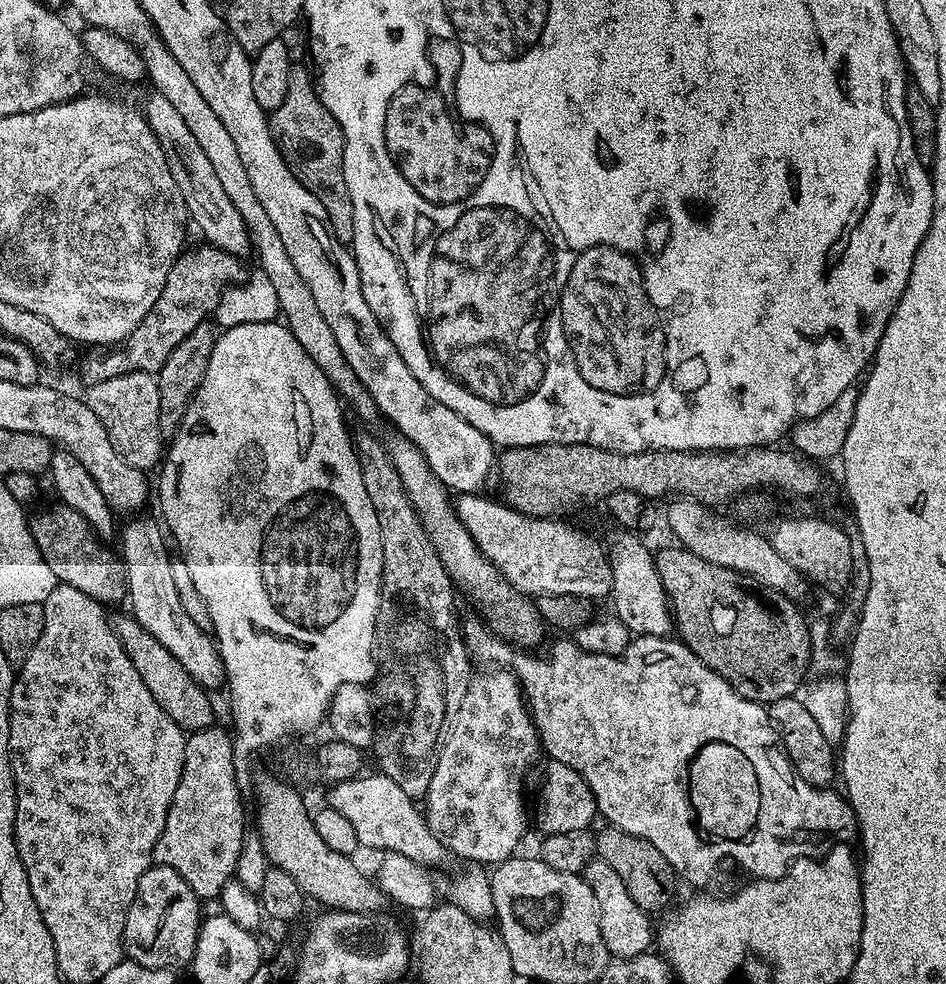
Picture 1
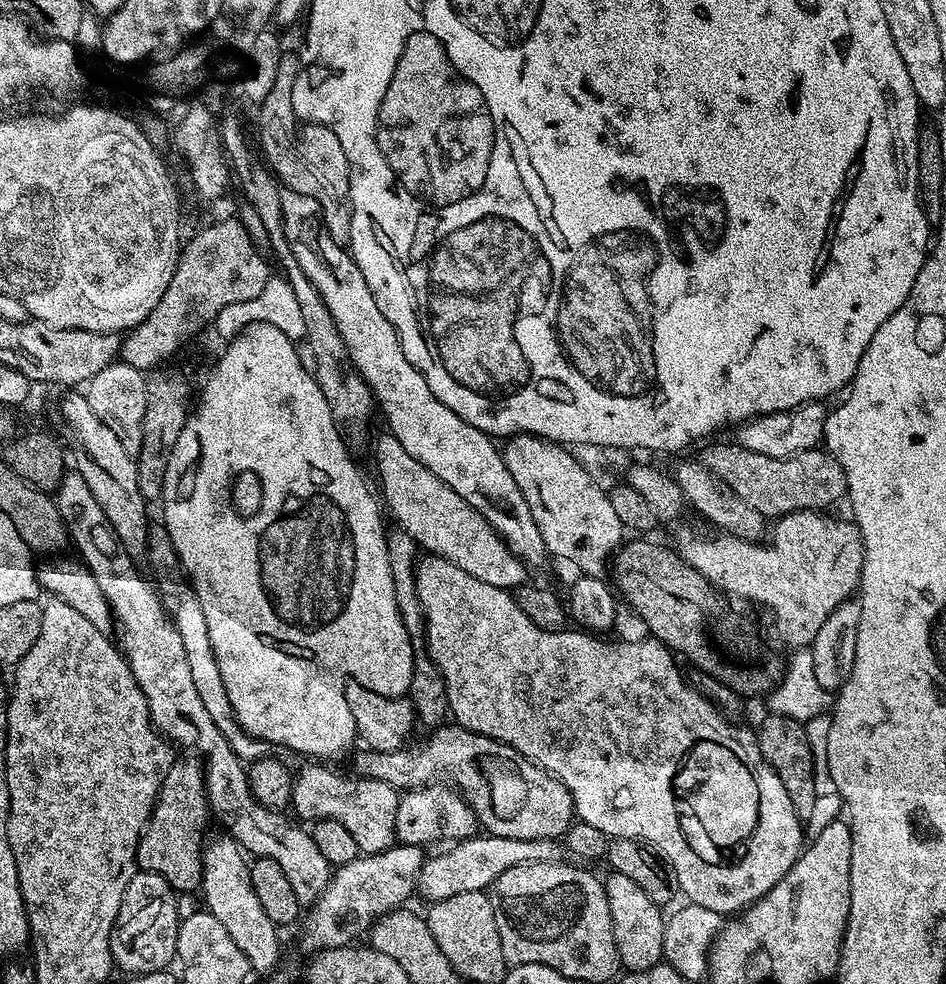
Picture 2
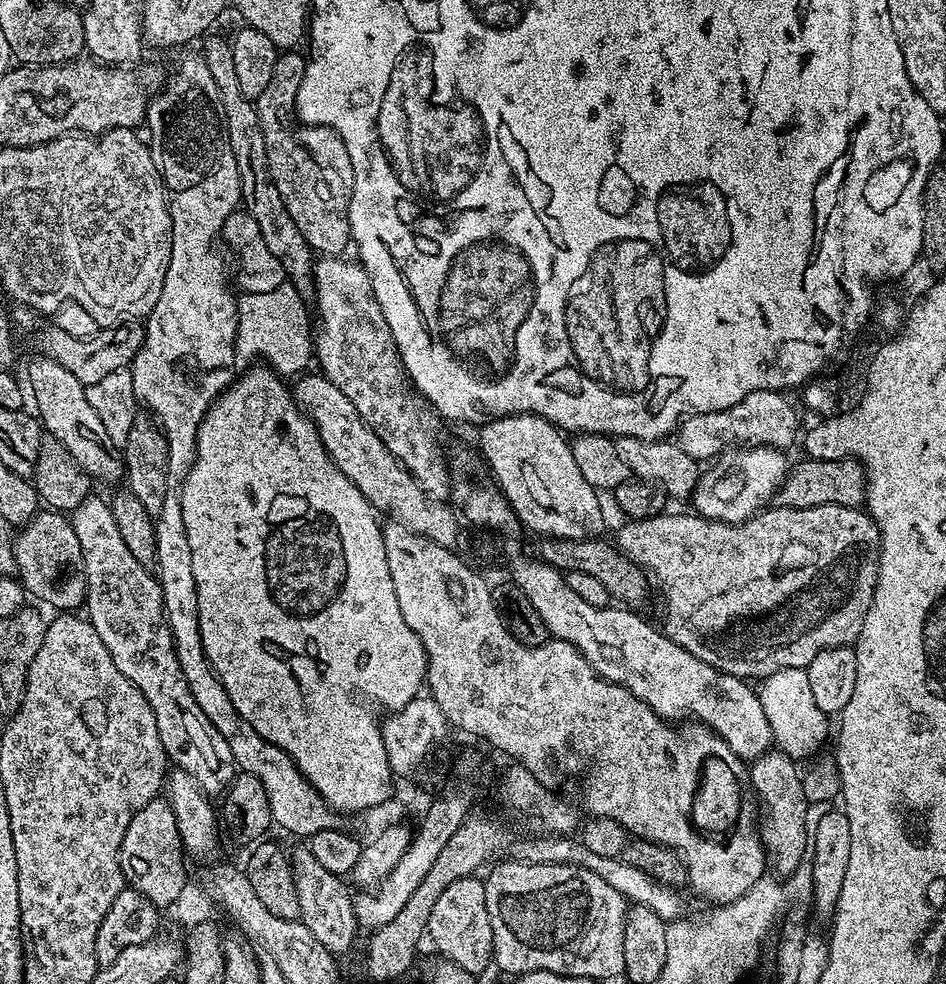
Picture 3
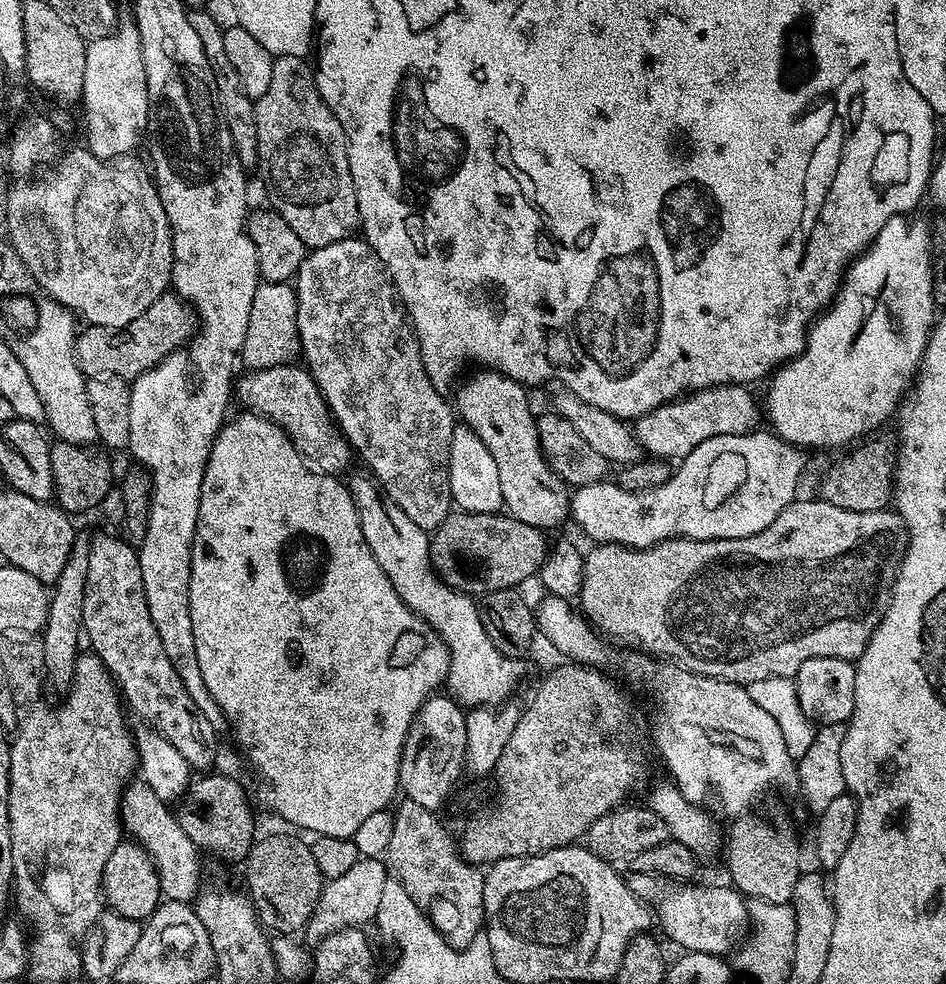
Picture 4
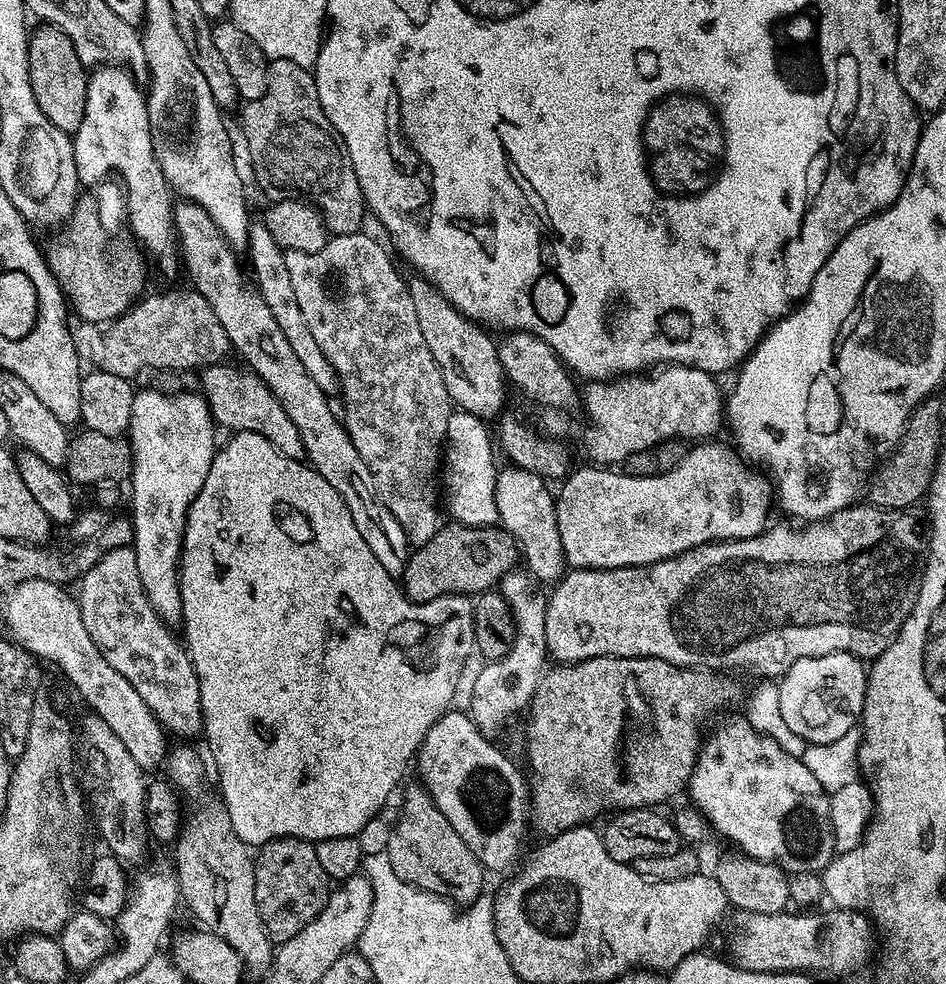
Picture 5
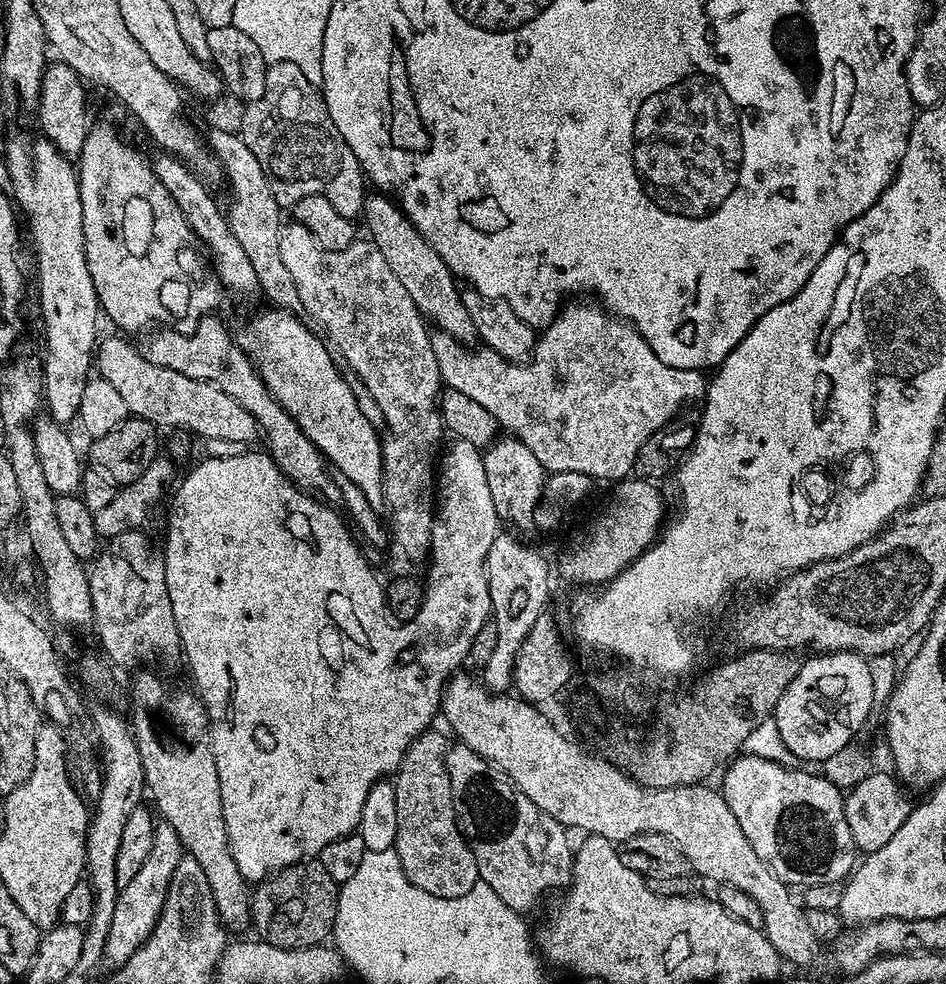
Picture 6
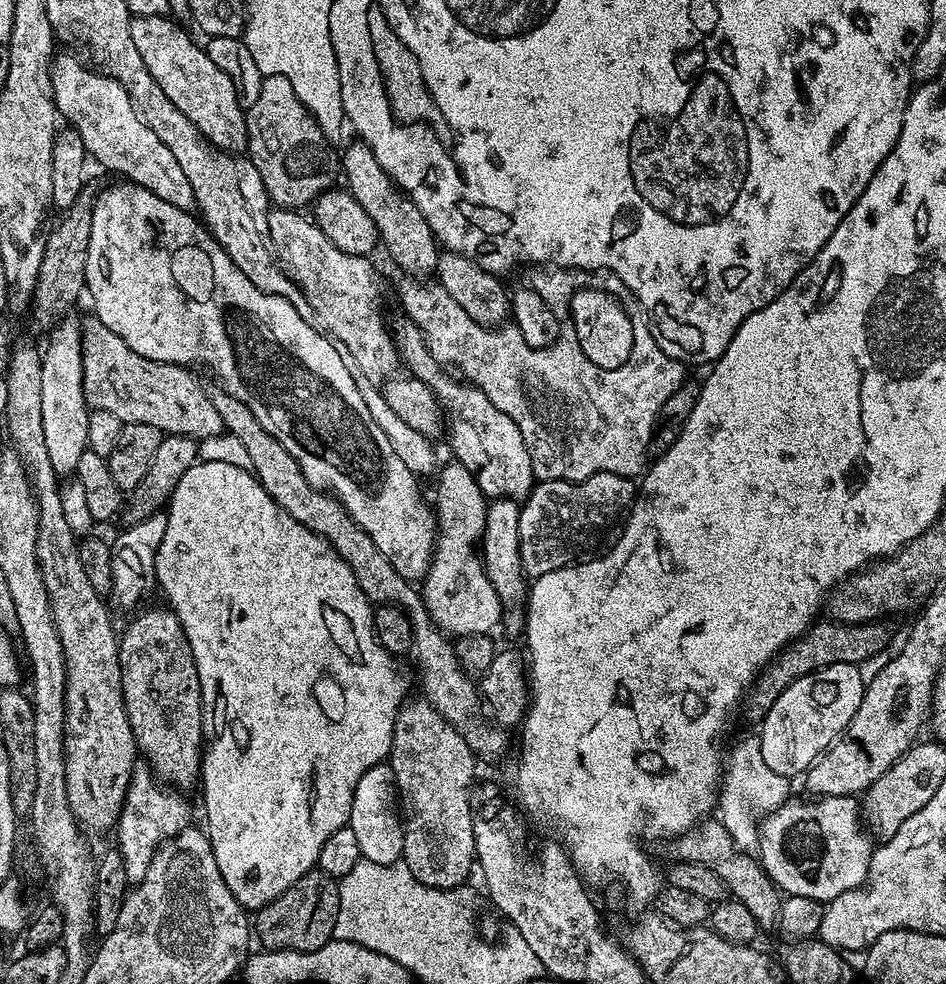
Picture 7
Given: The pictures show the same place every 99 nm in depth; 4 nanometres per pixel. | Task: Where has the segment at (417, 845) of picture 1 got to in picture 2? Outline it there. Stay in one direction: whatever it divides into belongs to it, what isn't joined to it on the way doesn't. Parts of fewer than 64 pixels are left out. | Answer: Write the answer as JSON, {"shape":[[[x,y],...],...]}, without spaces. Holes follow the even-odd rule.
{"shape":[[[304,762],[300,769],[295,769],[291,802],[291,807],[296,808],[295,815],[301,821],[308,820],[304,822],[342,822],[342,826],[354,834],[354,842],[358,842],[361,853],[382,852],[391,848],[397,839],[396,811],[401,793],[386,782],[353,778],[351,775],[339,776],[328,768],[331,767],[320,762]]]}

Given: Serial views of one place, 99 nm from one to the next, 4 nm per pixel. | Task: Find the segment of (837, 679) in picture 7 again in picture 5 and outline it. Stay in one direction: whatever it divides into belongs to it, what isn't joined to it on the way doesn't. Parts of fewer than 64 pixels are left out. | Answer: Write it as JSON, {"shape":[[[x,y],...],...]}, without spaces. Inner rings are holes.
{"shape":[[[835,652],[818,658],[802,658],[778,680],[782,719],[808,744],[832,743],[861,723],[867,685],[866,664],[859,656]]]}

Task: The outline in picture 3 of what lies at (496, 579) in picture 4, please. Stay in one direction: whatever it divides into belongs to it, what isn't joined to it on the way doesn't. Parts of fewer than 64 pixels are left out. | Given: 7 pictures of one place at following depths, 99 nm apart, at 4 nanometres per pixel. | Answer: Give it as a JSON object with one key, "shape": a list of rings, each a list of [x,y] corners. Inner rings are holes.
{"shape":[[[544,538],[539,541],[539,559],[545,564],[559,568],[561,572],[581,572],[582,574],[594,574],[602,586],[606,586],[609,597],[613,601],[623,602],[628,606],[640,606],[650,592],[650,584],[645,573],[637,568],[632,561],[620,555],[620,549],[613,543],[604,541],[604,538],[593,538],[591,540],[557,540],[555,538]]]}

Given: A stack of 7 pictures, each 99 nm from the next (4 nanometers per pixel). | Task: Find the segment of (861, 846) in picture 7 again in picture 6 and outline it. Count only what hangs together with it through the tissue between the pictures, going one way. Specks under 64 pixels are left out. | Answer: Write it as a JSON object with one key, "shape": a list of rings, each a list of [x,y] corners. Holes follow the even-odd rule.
{"shape":[[[740,754],[723,769],[724,788],[722,795],[726,806],[734,810],[742,834],[750,838],[750,846],[789,886],[821,884],[824,881],[843,881],[853,871],[858,860],[858,849],[854,838],[850,838],[850,826],[846,823],[844,809],[845,793],[823,774],[815,776],[803,772],[800,766],[789,766],[777,761],[749,754]]]}

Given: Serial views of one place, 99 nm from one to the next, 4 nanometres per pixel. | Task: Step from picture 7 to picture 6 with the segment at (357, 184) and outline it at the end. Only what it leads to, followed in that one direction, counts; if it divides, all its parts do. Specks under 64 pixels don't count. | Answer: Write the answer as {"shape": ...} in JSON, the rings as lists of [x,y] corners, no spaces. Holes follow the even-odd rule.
{"shape":[[[384,194],[375,195],[369,195],[364,201],[362,220],[368,223],[369,233],[367,232],[367,235],[372,243],[378,246],[378,250],[382,250],[382,258],[386,258],[386,262],[390,265],[390,270],[394,270],[398,282],[402,282],[406,294],[410,294],[410,298],[414,298],[414,306],[418,306],[420,315],[424,317],[425,321],[432,323],[433,320],[439,331],[450,334],[455,340],[475,341],[477,339],[476,327],[474,322],[470,322],[470,314],[460,297],[461,285],[458,283],[457,277],[453,276],[452,271],[446,266],[444,257],[438,254],[438,250],[434,246],[430,246],[430,242],[426,238],[422,238],[422,234],[412,225],[412,217],[405,214],[404,209],[396,203],[395,199]]]}

